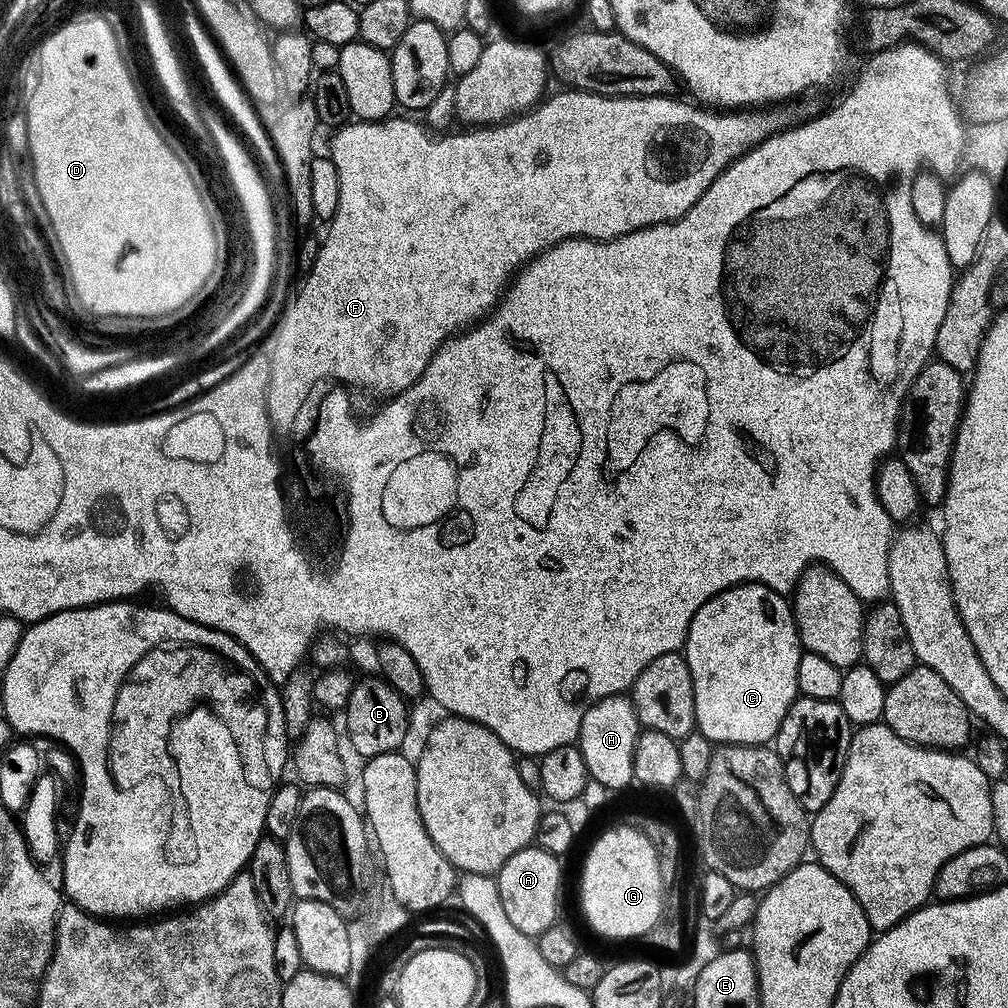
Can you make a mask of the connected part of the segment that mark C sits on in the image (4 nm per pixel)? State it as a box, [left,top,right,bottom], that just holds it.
[682,584,802,745]

